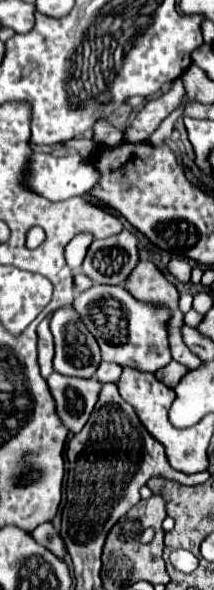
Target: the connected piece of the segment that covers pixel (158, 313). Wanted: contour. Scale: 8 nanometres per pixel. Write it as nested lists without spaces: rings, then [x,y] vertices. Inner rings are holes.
[[[93,285],[75,297],[73,309],[81,315],[85,327],[97,339],[103,361],[113,361],[121,367],[137,367],[147,373],[157,373],[161,367],[171,363],[167,335],[169,311],[165,307],[137,301],[121,285]]]

